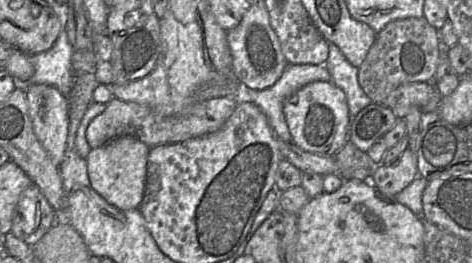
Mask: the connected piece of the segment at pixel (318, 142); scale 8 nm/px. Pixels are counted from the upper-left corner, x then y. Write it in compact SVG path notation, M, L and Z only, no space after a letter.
M332 81L312 82L286 99L283 113L294 145L304 151L334 157L349 140L352 116L344 91Z

